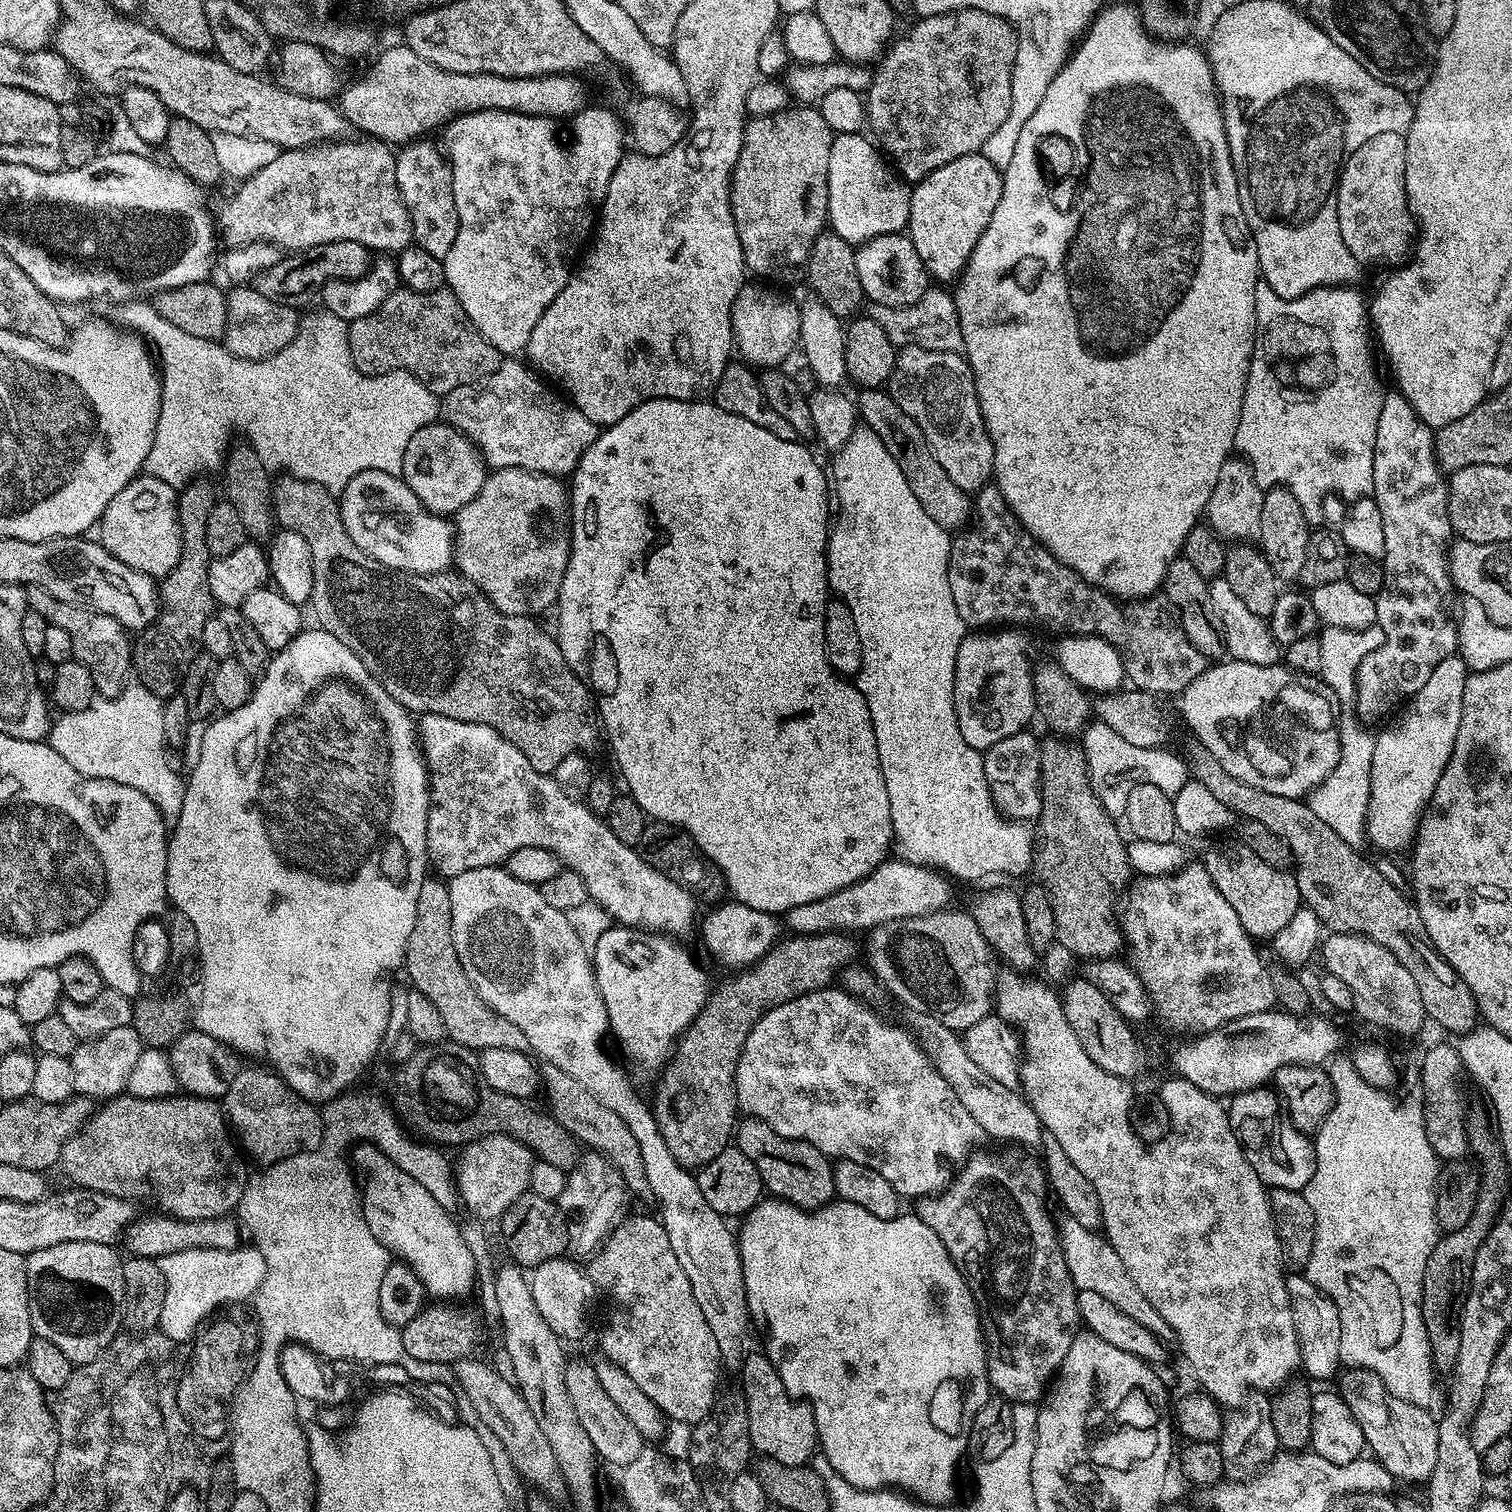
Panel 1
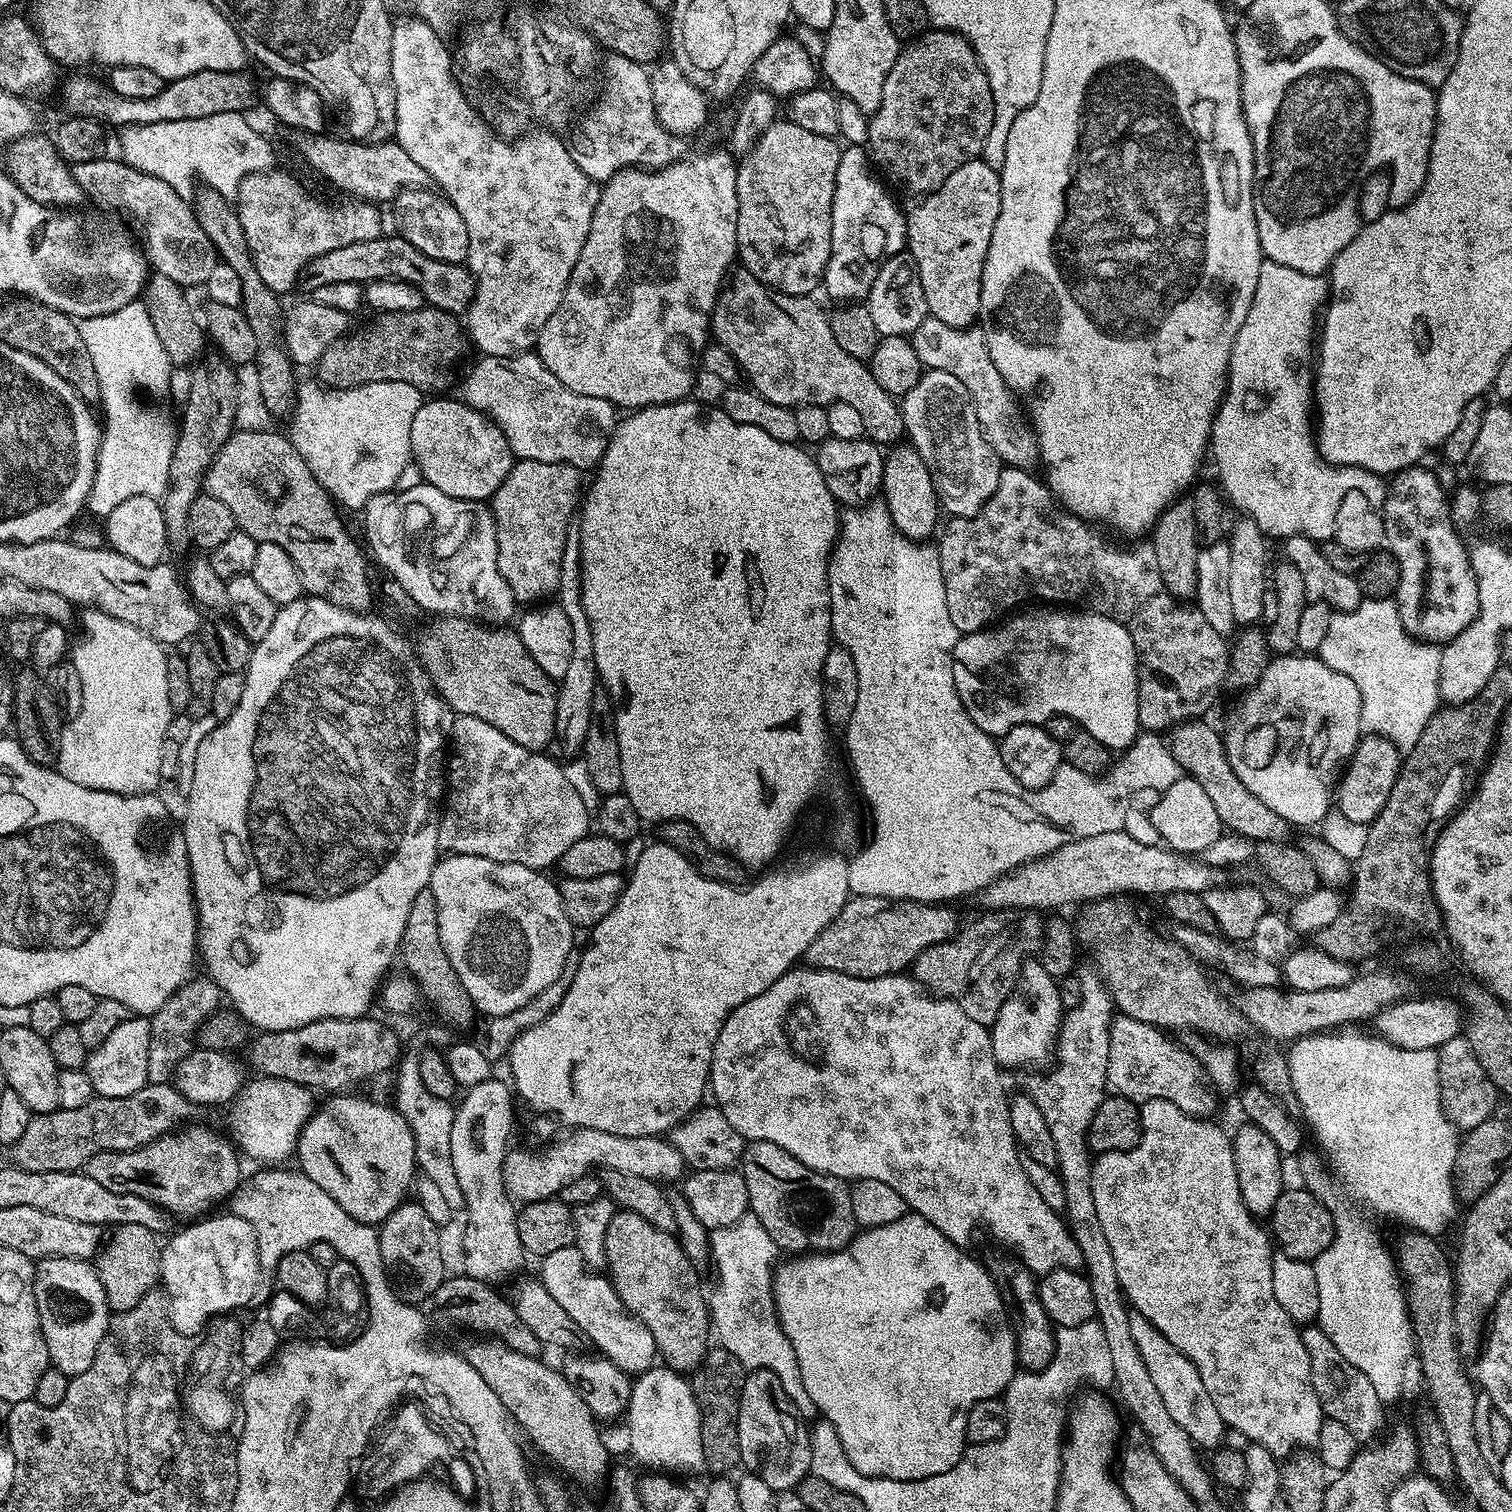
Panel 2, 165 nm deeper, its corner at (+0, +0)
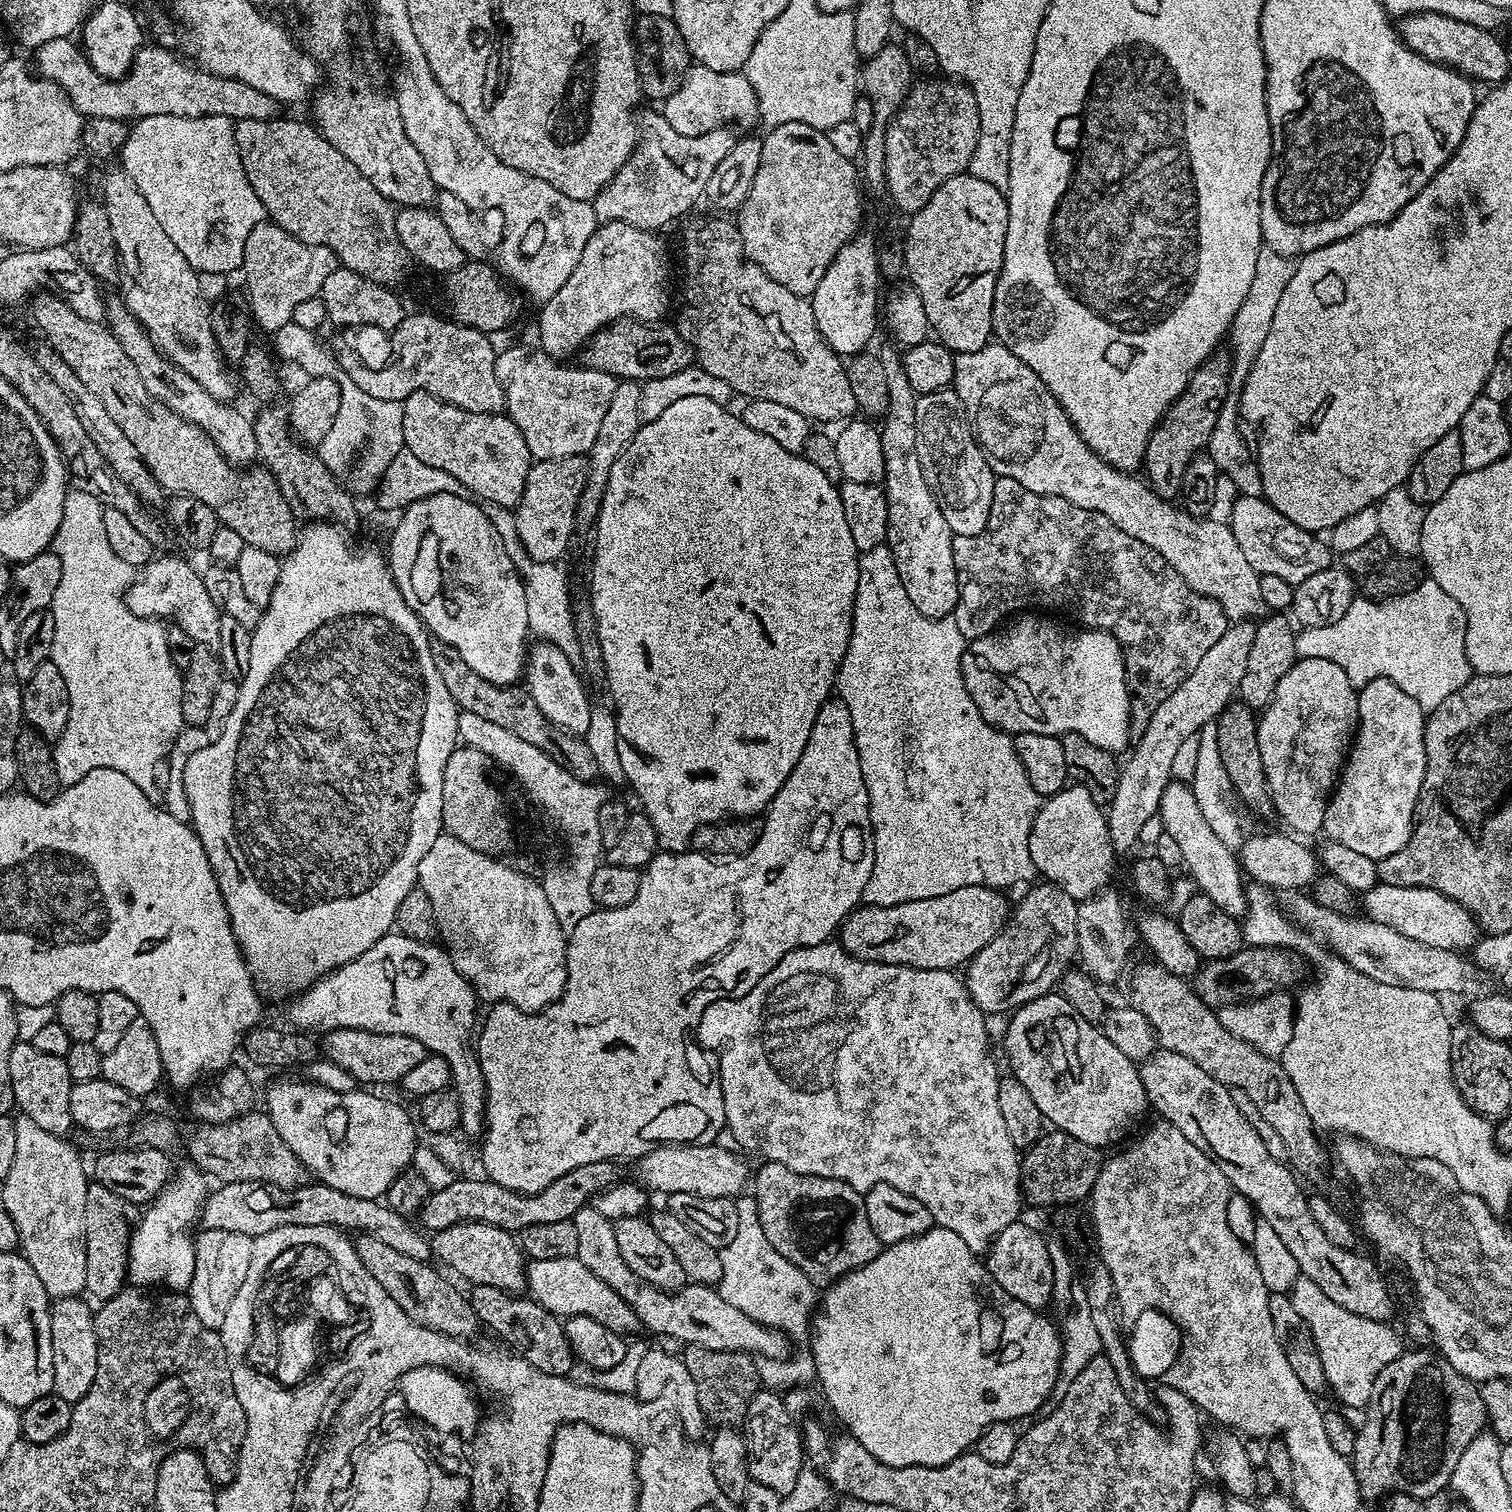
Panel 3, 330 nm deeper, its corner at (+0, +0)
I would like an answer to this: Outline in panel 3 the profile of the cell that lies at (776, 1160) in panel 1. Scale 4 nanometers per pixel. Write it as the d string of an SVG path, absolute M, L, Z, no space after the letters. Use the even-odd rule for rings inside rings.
M773 1160L761 1165L757 1172L755 1169L750 1192L758 1206L766 1242L786 1262L794 1262L817 1286L827 1286L846 1273L866 1266L866 1262L874 1262L882 1245L870 1227L870 1218L866 1218L864 1198L858 1190L834 1178L798 1174Z

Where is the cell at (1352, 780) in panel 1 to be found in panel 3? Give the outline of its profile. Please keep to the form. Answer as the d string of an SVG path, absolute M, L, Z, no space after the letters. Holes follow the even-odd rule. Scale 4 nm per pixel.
M1430 578L1421 580L1419 586L1410 590L1408 596L1396 596L1392 600L1358 598L1350 606L1350 610L1346 610L1346 614L1342 614L1342 618L1338 618L1338 622L1330 622L1330 626L1300 628L1296 634L1296 655L1301 660L1326 658L1326 662L1334 662L1334 666L1342 666L1342 670L1346 670L1346 678L1350 678L1350 682L1357 686L1368 684L1374 678L1386 678L1390 682L1402 686L1402 690L1406 690L1406 694L1410 694L1410 698L1414 698L1425 710L1442 706L1442 702L1446 702L1446 698L1450 698L1450 694L1454 694L1454 690L1466 686L1466 682L1471 680L1474 675L1466 656L1466 614L1462 610L1462 606L1458 606L1458 602L1454 602L1454 598L1450 598L1450 594L1446 594L1446 590L1442 590L1442 586L1438 586L1438 582L1434 582Z

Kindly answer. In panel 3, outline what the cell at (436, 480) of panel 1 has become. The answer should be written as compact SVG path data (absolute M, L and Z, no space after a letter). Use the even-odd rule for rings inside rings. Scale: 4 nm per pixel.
M425 390L402 401L404 446L421 462L446 470L477 501L515 509L526 490L528 471L534 463L522 430L506 414L471 412L434 398Z

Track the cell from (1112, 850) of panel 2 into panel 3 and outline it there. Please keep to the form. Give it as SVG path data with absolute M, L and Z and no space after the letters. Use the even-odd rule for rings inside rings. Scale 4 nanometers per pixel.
M1285 891L1282 898L1282 907L1296 927L1304 929L1317 944L1341 956L1347 964L1354 966L1354 970L1366 974L1366 978L1374 978L1374 982L1437 994L1465 992L1468 998L1481 991L1481 973L1471 959L1460 960L1459 951L1414 942L1414 938L1406 938L1406 934L1398 934L1398 930L1390 930L1390 926L1382 926L1382 922L1374 922L1360 914L1344 916L1326 910L1326 906L1303 891Z

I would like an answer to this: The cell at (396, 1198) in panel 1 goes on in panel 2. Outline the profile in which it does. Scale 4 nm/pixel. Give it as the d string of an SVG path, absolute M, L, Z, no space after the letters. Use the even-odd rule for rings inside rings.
M332 1094L327 1097L328 1100L324 1105L322 1103L313 1111L312 1116L305 1122L304 1128L297 1138L296 1151L294 1153L295 1159L300 1159L298 1164L299 1171L304 1172L310 1178L310 1182L314 1182L318 1186L322 1186L325 1197L335 1207L346 1210L348 1219L357 1220L363 1224L371 1224L379 1226L383 1224L391 1212L398 1207L399 1204L405 1203L407 1194L409 1195L410 1189L414 1184L414 1177L417 1175L418 1167L415 1158L414 1134L411 1133L411 1128L406 1122L406 1118L402 1116L399 1110L391 1103L379 1104L376 1100L367 1100L364 1096L352 1096L356 1094Z

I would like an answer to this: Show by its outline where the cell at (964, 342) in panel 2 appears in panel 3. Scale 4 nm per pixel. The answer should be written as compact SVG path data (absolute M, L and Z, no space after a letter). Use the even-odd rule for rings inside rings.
M990 342L982 346L982 350L959 353L954 362L951 387L963 402L964 415L976 437L976 443L984 451L986 462L997 476L1014 478L1014 482L1026 486L1026 490L1034 490L1034 494L1066 498L1066 502L1082 506L1082 510L1106 514L1106 518L1110 518L1118 530L1123 530L1125 534L1130 534L1130 538L1138 538L1138 542L1146 542L1146 546L1158 550L1158 554L1162 554L1162 558L1166 558L1166 562L1170 562L1170 566L1182 574L1190 590L1198 590L1198 594L1206 598L1214 598L1214 602L1218 602L1218 606L1222 606L1228 615L1229 621L1255 621L1269 615L1266 602L1262 602L1261 575L1242 554L1227 523L1223 519L1190 515L1183 507L1163 500L1141 477L1140 481L1136 474L1124 472L1098 458L1098 454L1086 446L1073 426L1072 419L1062 410L1054 394L1050 394L1042 378L1038 378L1038 374L1034 374L1034 370L1030 370L1030 366L1026 366L1026 362L1022 362L1022 358L1018 358L1018 354L1014 354L1006 345Z

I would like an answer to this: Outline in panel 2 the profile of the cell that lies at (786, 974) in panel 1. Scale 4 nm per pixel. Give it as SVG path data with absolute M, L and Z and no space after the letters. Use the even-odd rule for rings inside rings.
M852 896L842 906L838 918L810 942L803 954L803 959L813 968L825 968L835 972L845 972L854 978L882 978L903 973L911 969L912 963L930 946L938 946L946 942L958 931L955 907L947 903L920 904L917 900L891 900L881 896Z

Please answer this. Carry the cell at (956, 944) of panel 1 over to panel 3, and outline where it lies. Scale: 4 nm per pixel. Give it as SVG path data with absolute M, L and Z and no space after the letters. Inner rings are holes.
M1040 882L1017 904L1015 901L1002 931L968 961L964 986L981 1012L1011 1013L1059 985L1062 974L1077 959L1077 946L1078 901L1058 885Z

